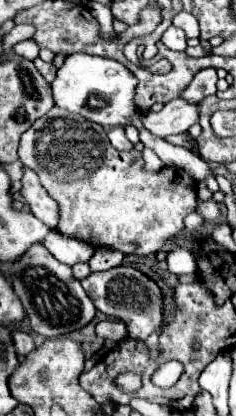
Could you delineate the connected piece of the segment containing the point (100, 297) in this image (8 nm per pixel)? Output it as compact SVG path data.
M121 264L109 268L105 272L91 272L85 280L81 280L87 296L93 300L95 308L107 314L113 320L123 320L127 324L129 336L135 340L147 340L153 332L161 332L163 328L163 292L155 280L151 280L141 270Z

